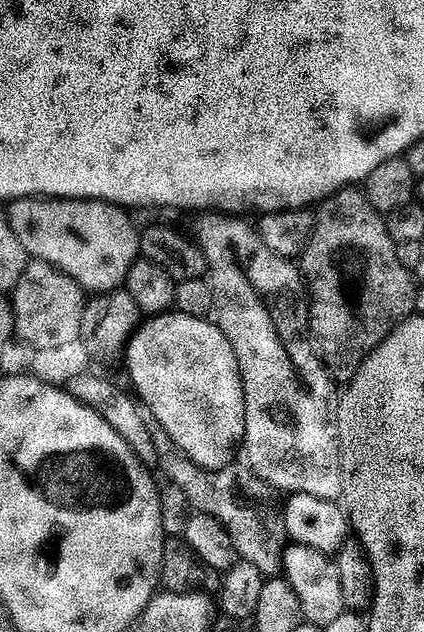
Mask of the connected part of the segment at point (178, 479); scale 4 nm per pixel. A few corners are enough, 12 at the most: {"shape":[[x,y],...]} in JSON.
{"shape":[[158,418],[163,479],[226,526],[239,559],[265,578],[286,547],[277,489],[244,462],[198,466]]}

